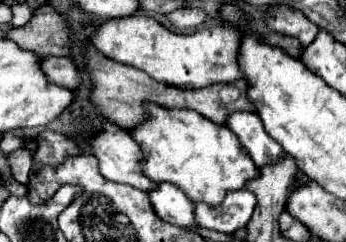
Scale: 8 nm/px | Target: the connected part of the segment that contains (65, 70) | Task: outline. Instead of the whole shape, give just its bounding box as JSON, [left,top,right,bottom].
[43,56,83,90]

